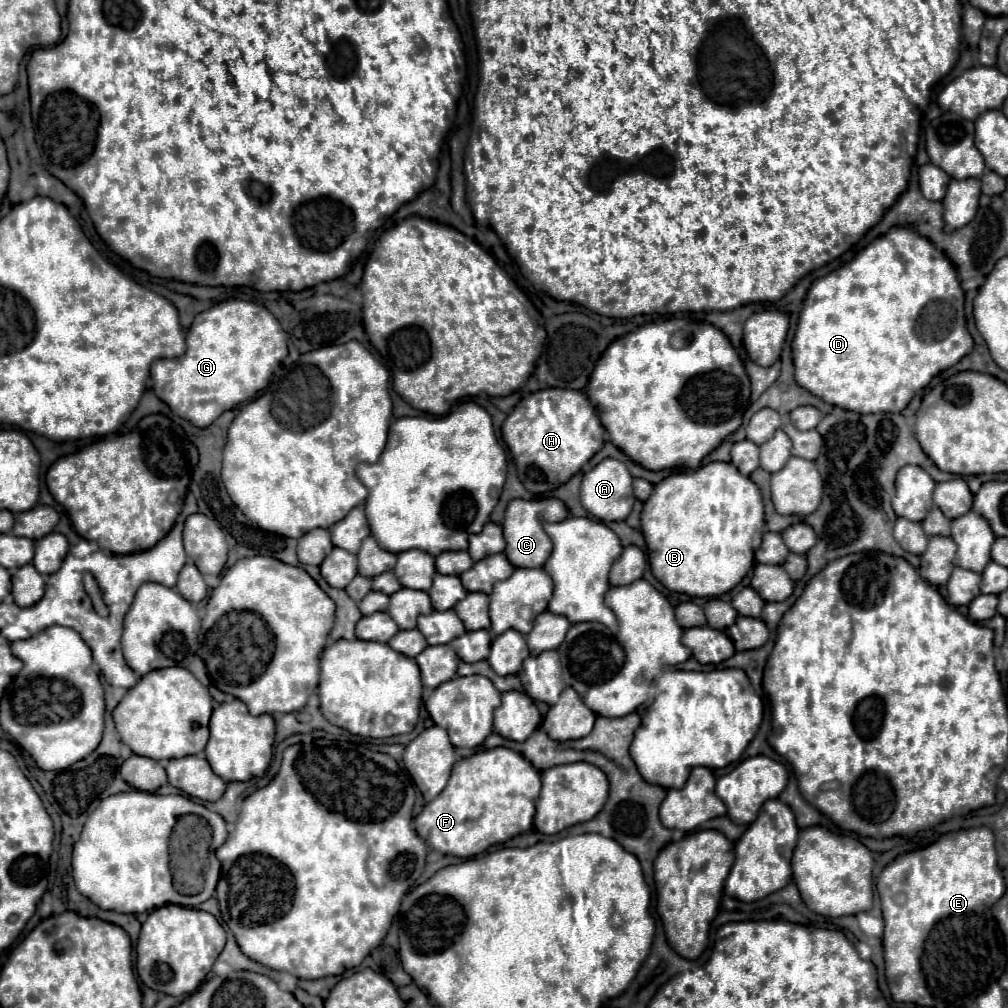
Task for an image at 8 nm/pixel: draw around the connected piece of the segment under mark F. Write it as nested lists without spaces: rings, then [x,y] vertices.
[[[506,747],[478,751],[472,757],[460,759],[454,765],[448,787],[434,801],[424,805],[422,813],[414,819],[414,827],[416,827],[416,833],[434,851],[468,859],[478,853],[484,853],[492,845],[504,843],[516,835],[526,833],[531,829],[538,831],[534,827],[534,817],[536,817],[536,801],[538,801],[540,793],[542,793],[542,772],[534,769],[520,753],[506,749]]]

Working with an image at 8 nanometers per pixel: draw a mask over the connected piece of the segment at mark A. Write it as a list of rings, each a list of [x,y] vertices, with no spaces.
[[[604,459],[594,469],[584,473],[582,487],[580,487],[580,501],[594,517],[598,517],[606,523],[626,519],[636,501],[634,493],[632,493],[632,475],[626,469],[626,465],[618,459]]]

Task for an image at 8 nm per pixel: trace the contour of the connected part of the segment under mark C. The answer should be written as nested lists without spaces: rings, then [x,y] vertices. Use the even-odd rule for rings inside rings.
[[[514,499],[514,501],[510,501],[506,515],[504,515],[504,523],[502,523],[504,539],[506,539],[504,553],[510,559],[510,563],[514,567],[542,567],[552,551],[552,543],[550,543],[546,531],[542,529],[542,521],[554,523],[554,521],[562,521],[566,517],[568,517],[568,509],[558,499],[532,499],[532,501]]]

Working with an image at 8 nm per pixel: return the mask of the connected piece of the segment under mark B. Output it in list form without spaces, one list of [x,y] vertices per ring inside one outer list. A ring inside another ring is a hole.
[[[708,463],[696,471],[672,473],[654,487],[642,509],[642,535],[654,577],[676,593],[690,597],[720,597],[734,589],[754,567],[754,551],[764,535],[764,503],[760,489],[732,463]]]

